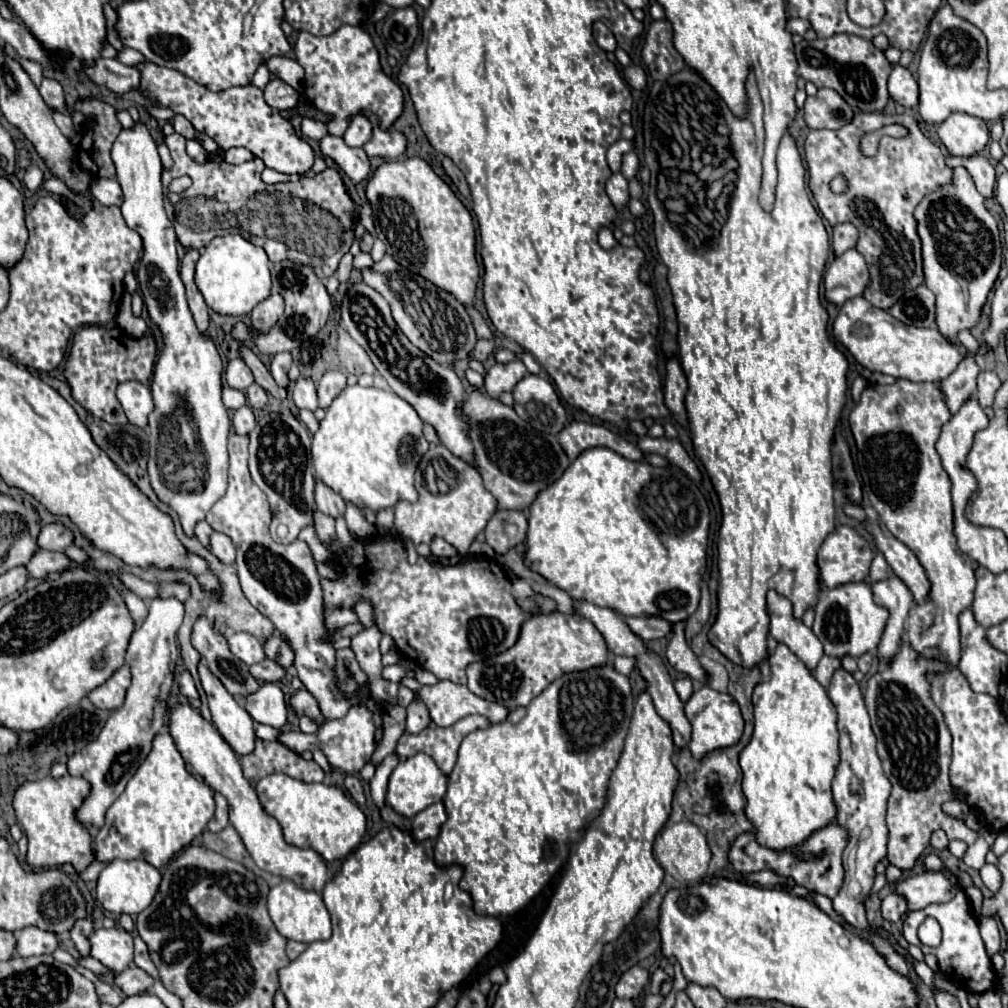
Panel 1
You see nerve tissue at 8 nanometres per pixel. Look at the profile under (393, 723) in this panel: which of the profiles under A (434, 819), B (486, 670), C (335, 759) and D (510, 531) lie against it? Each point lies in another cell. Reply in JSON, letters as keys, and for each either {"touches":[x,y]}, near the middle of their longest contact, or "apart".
{"A":"apart","B":"apart","C":{"touches":[374,750]},"D":"apart"}

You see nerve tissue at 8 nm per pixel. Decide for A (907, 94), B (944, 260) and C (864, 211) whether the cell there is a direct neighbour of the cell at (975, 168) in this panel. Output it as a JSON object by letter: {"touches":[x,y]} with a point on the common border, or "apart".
{"A":"apart","B":{"touches":[971,179]},"C":{"touches":[946,163]}}

